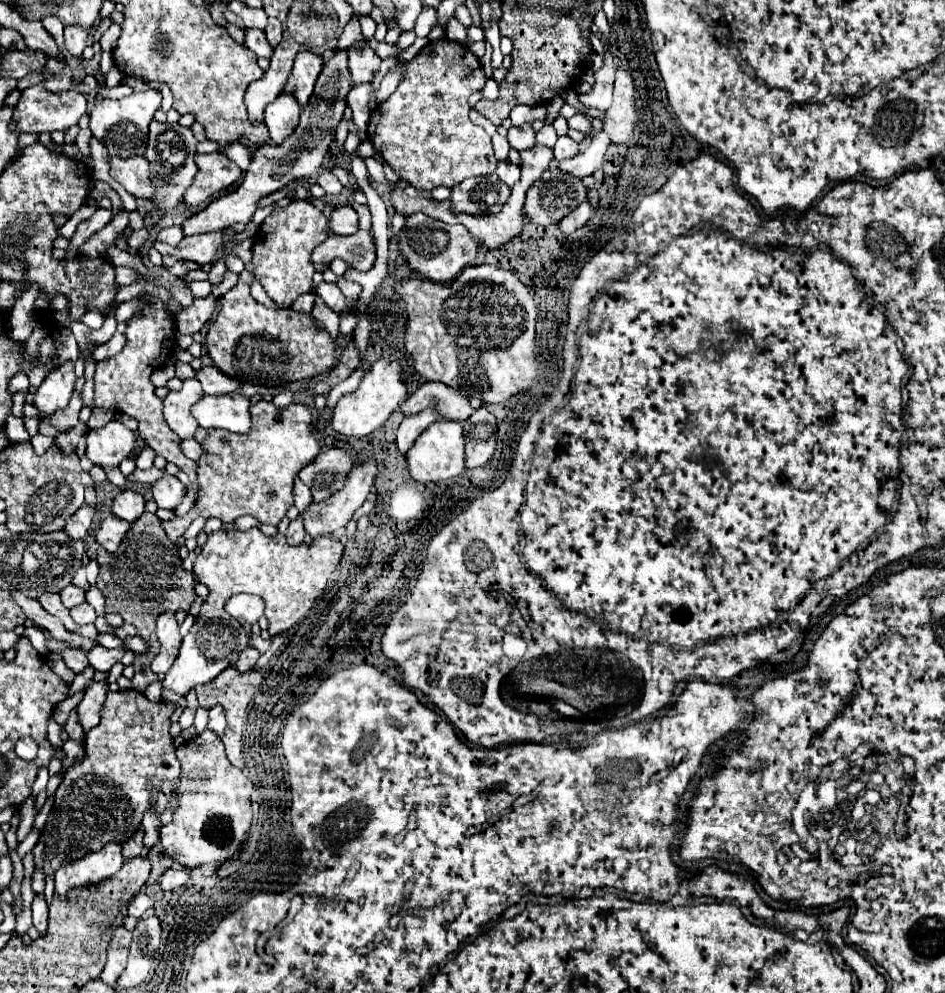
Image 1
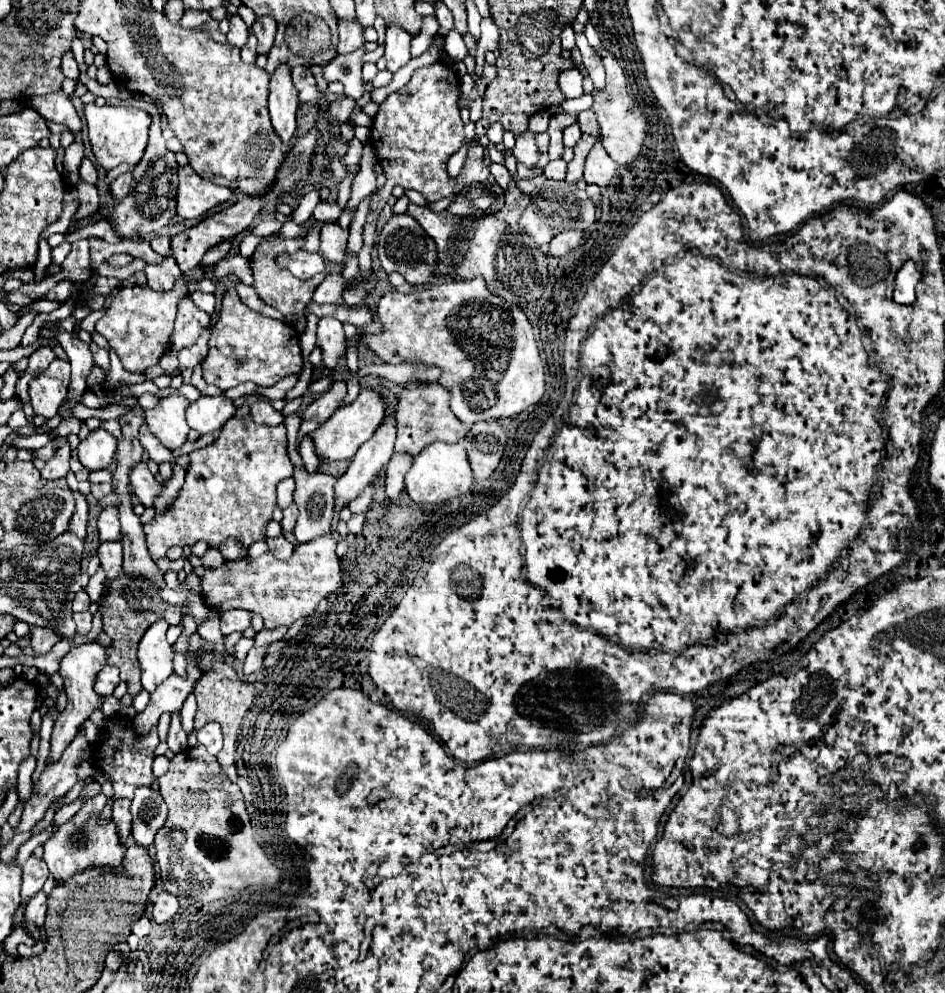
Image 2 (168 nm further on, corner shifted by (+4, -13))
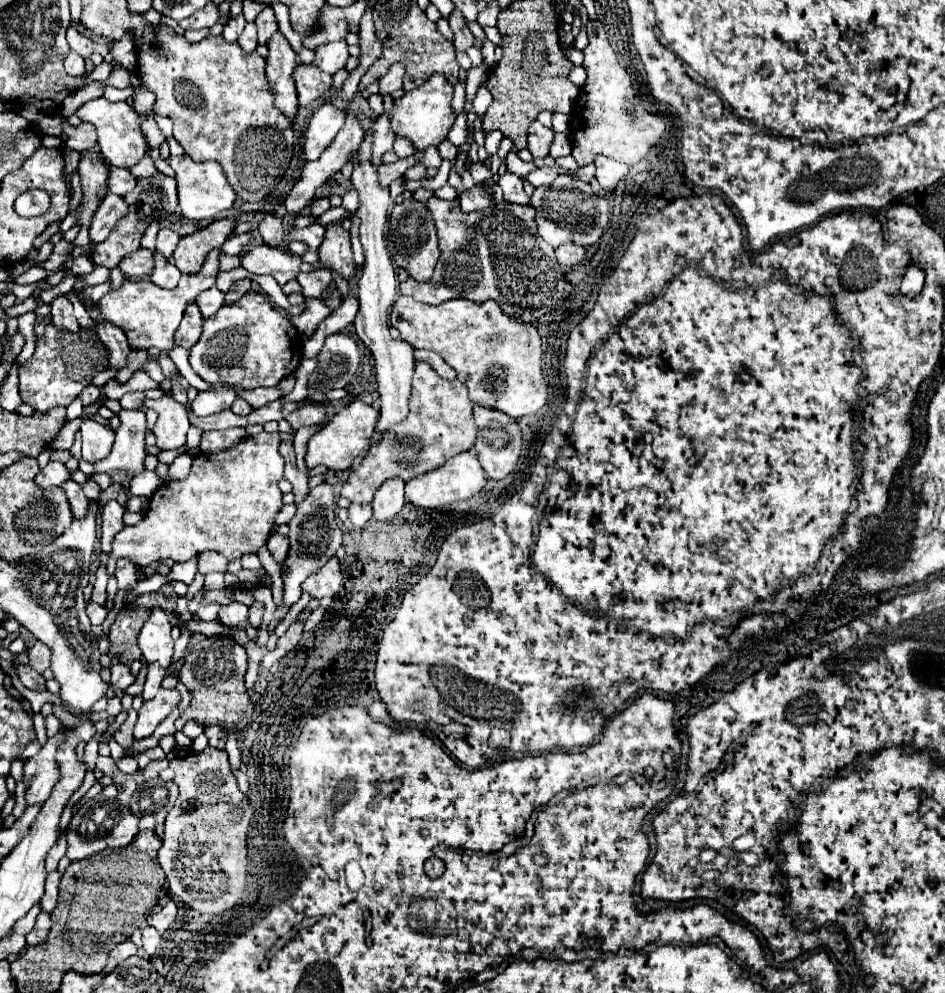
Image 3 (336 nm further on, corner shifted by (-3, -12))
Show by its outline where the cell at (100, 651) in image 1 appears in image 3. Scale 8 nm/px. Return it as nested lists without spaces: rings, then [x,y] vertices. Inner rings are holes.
[[[112,665],[110,667],[110,671],[112,671],[112,679],[110,679],[110,683],[112,683],[112,687],[120,693],[120,691],[126,691],[132,683],[134,683],[134,675],[130,673],[130,669],[126,667],[126,665]]]

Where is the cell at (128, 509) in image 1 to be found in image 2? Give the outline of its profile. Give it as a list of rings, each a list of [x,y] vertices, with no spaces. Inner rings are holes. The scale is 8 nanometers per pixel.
[[[107,506],[101,510],[97,520],[99,540],[101,542],[117,542],[121,540],[121,526],[119,526],[119,512],[117,506]]]

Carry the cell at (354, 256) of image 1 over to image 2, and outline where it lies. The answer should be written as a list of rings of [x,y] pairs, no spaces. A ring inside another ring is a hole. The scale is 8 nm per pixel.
[[[303,250],[297,252],[281,252],[275,256],[275,262],[281,270],[289,270],[293,276],[301,278],[301,280],[309,280],[315,274],[325,270],[325,262],[321,258],[321,254],[309,254]]]

